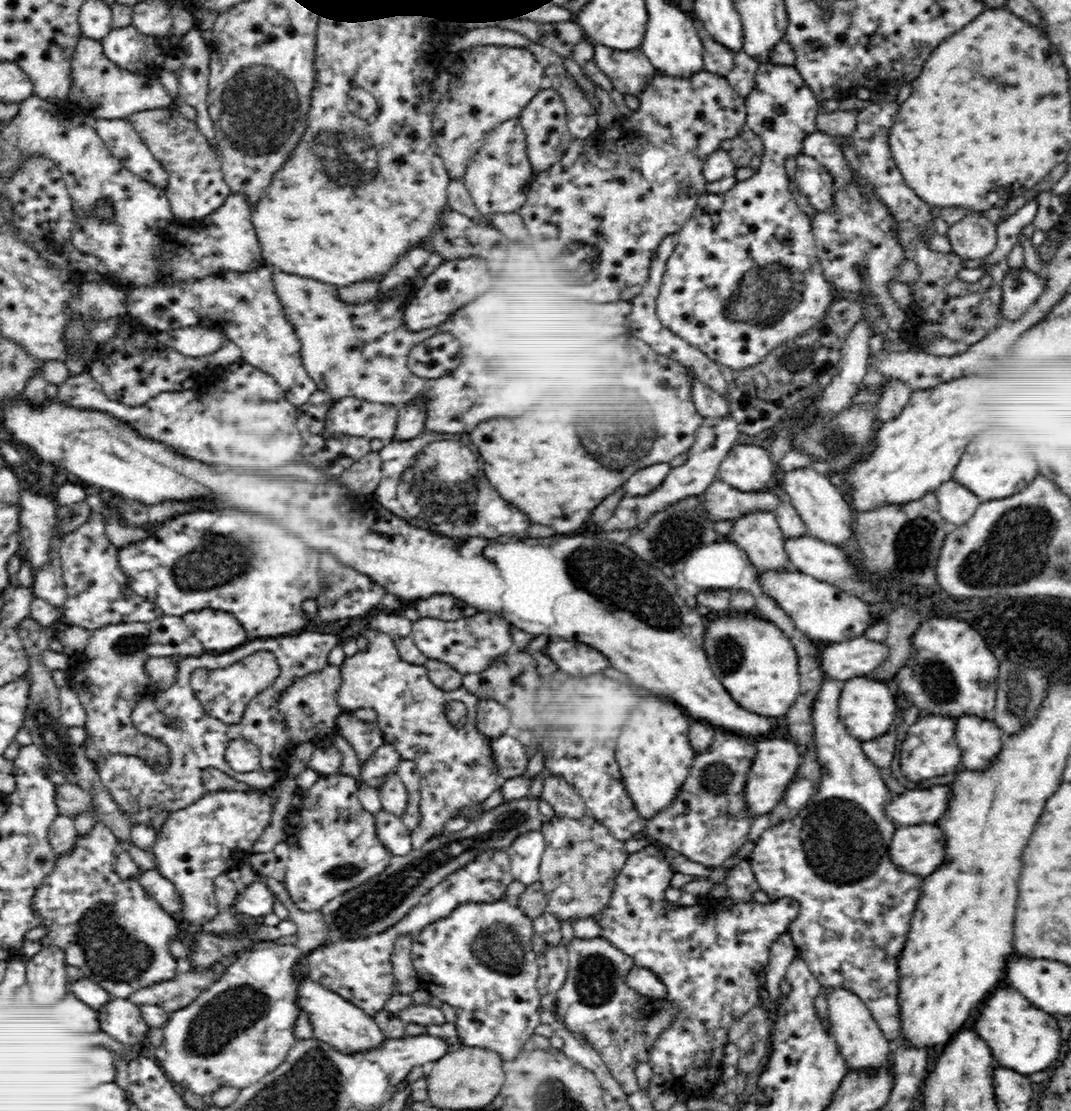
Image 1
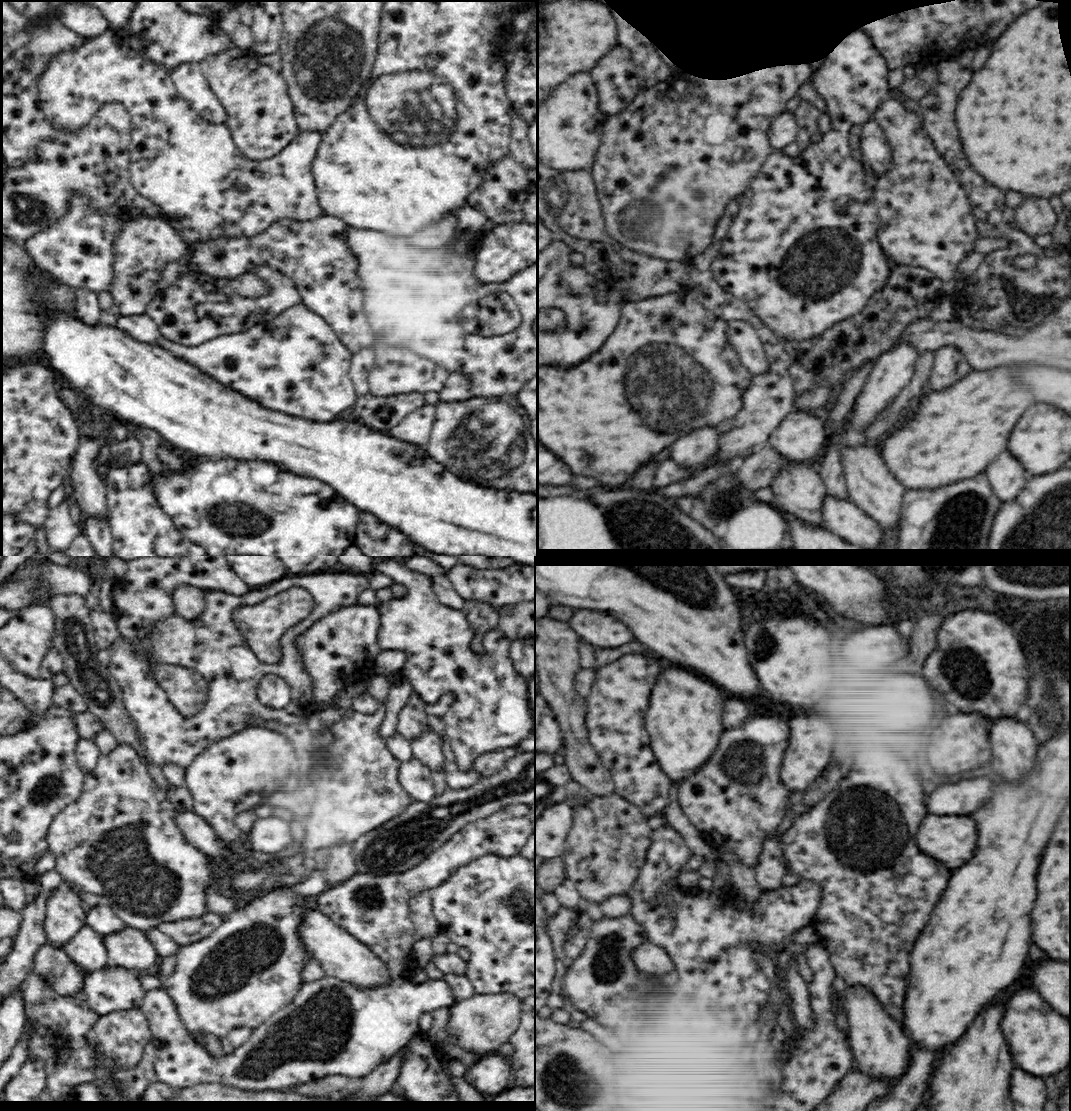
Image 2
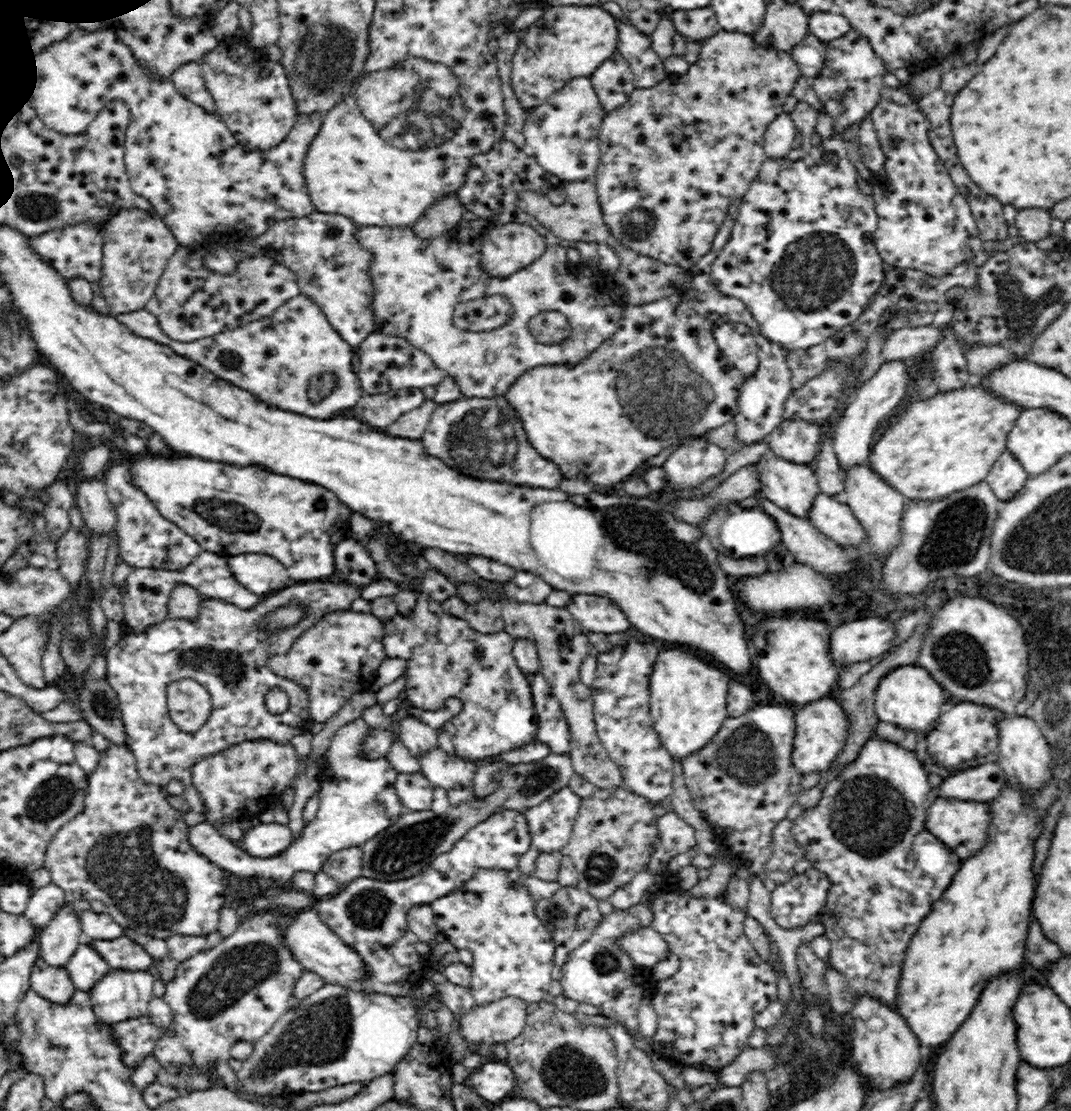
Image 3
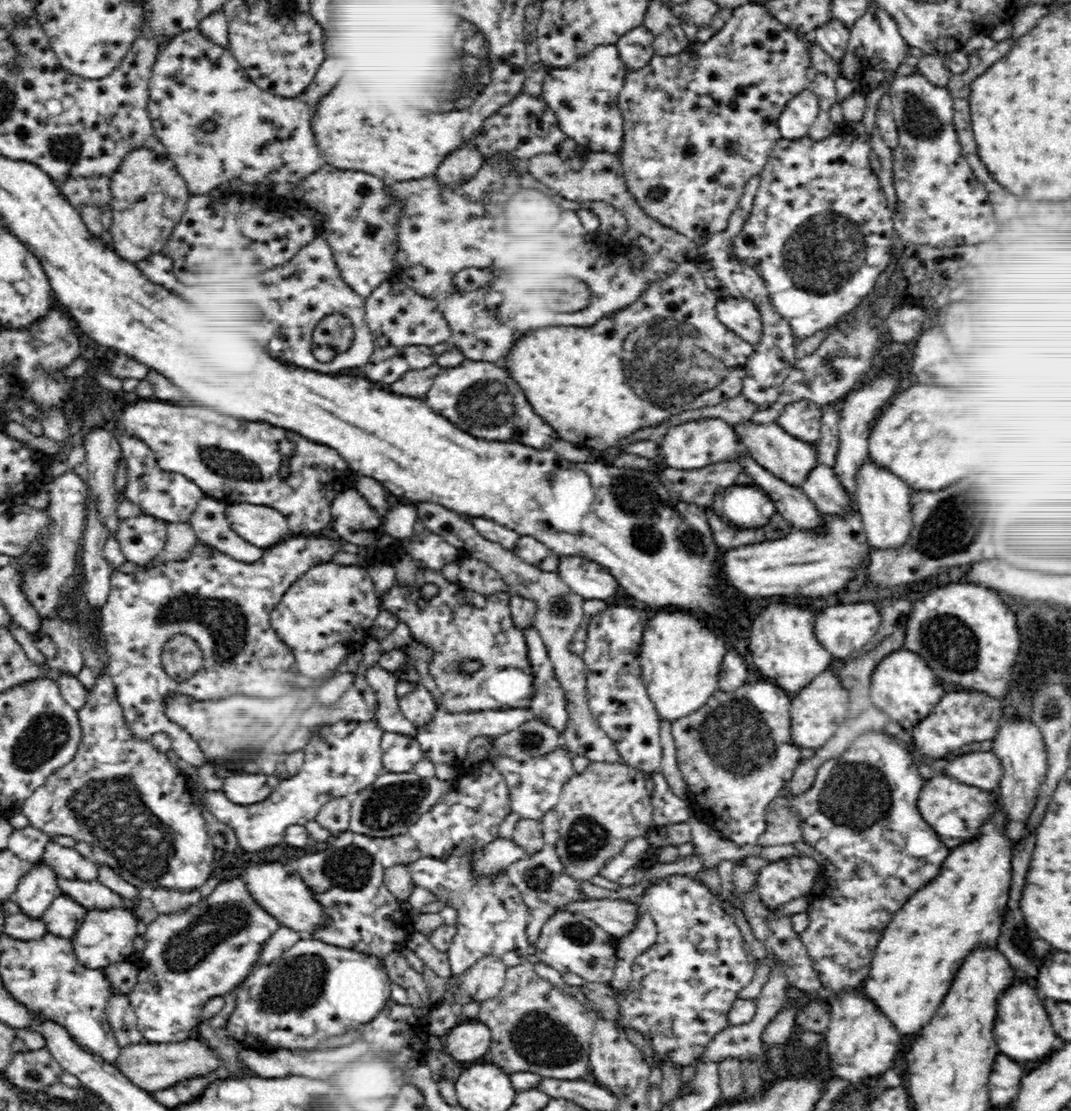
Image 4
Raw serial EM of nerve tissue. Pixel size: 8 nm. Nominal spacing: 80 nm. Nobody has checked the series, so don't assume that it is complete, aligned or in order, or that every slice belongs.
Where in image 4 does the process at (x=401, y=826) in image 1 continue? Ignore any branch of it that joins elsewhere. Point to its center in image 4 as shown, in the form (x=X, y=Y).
(x=401, y=753)

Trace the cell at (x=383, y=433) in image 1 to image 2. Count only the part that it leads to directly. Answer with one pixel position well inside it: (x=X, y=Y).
(x=399, y=370)

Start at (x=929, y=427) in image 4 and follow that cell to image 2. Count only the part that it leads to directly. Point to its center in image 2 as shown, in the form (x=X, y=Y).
(x=959, y=431)

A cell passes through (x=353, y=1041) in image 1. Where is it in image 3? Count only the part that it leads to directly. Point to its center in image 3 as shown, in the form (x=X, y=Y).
(x=314, y=944)

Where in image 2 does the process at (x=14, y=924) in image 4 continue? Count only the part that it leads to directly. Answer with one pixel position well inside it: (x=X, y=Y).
(x=68, y=977)

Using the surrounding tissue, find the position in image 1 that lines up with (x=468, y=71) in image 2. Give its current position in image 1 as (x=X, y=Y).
(x=398, y=113)

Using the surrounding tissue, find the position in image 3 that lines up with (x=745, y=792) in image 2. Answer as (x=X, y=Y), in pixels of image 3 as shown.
(x=748, y=782)

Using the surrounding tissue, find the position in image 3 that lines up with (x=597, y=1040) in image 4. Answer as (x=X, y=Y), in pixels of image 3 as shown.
(x=623, y=1070)

